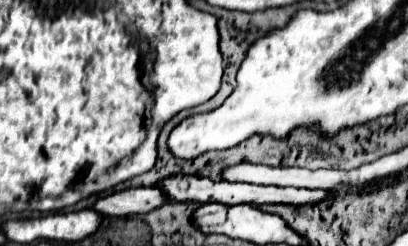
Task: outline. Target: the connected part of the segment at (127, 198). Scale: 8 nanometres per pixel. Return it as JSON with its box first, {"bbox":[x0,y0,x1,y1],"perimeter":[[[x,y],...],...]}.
{"bbox":[90,188,168,216],"perimeter":[[[126,188],[120,192],[112,192],[104,198],[98,198],[90,210],[106,216],[132,216],[132,214],[146,214],[162,204],[168,198],[160,192],[160,188]]]}

